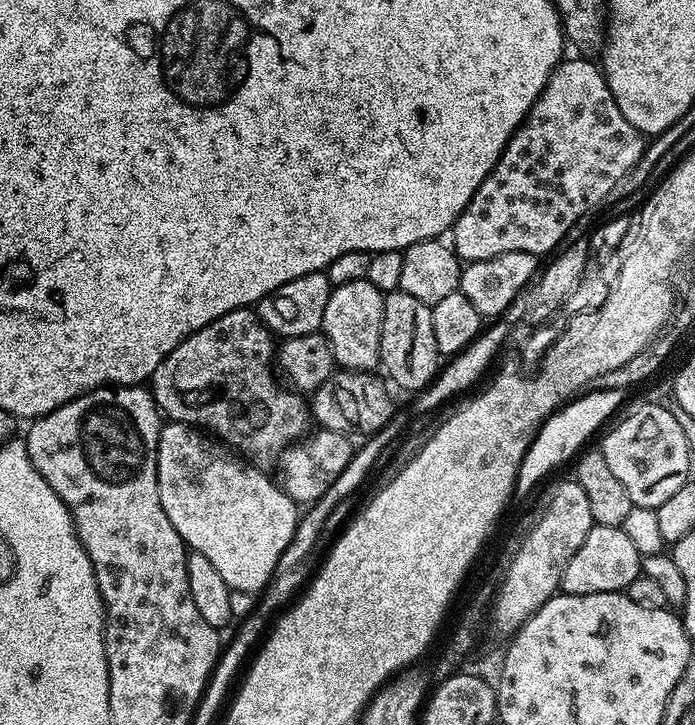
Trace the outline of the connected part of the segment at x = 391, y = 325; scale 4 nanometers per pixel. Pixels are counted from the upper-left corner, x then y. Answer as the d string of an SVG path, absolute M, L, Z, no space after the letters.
M399 290L387 293L380 335L380 364L388 371L389 378L409 394L416 394L436 379L442 364L440 360L442 356L436 351L431 307Z

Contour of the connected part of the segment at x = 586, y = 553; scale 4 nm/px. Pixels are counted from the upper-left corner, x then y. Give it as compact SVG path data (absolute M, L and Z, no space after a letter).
M596 524L586 534L586 542L574 550L574 558L566 562L566 570L560 579L559 591L570 596L582 594L606 594L624 592L634 578L641 575L642 555L637 546L625 534L623 527L602 526Z

